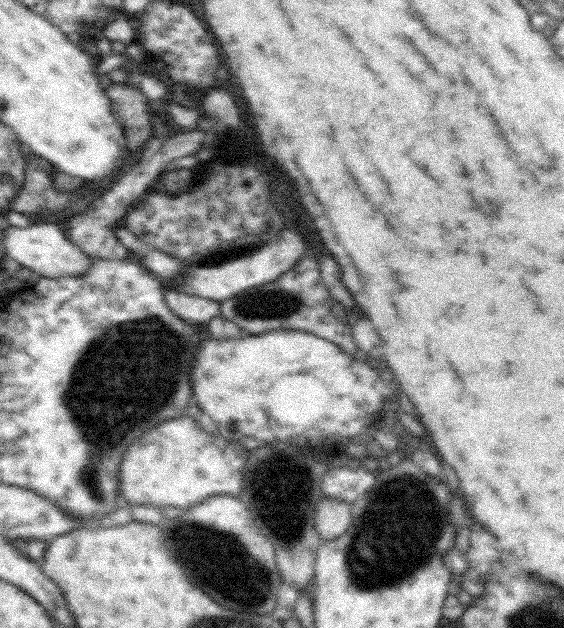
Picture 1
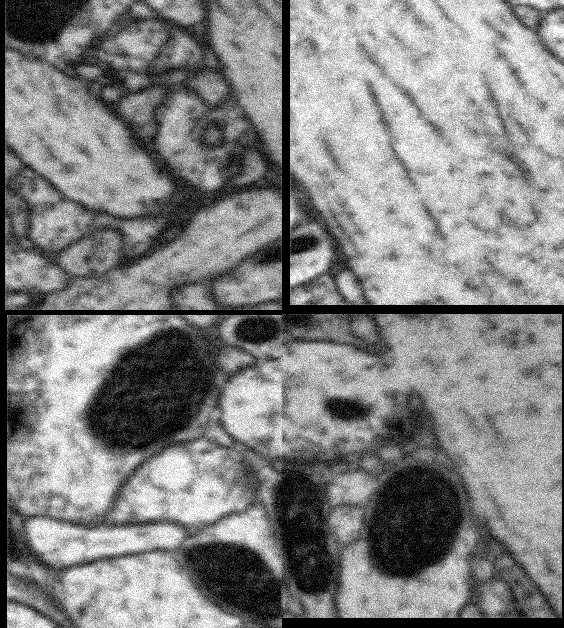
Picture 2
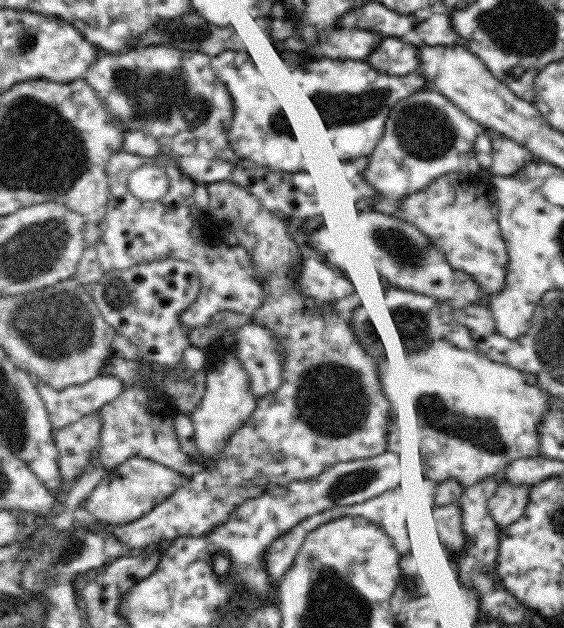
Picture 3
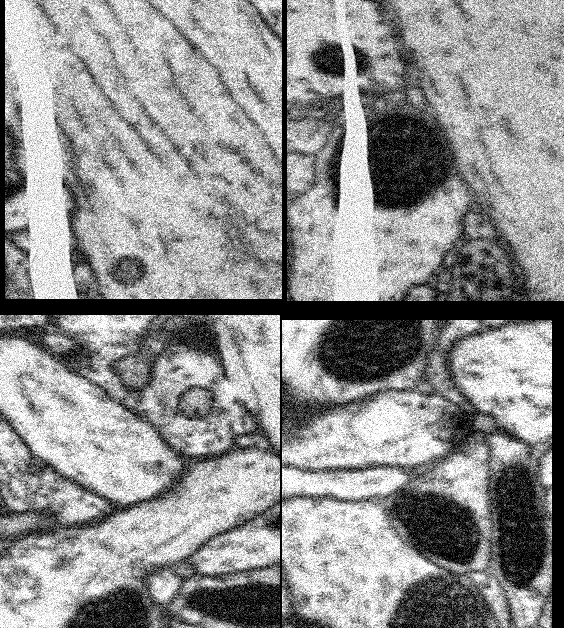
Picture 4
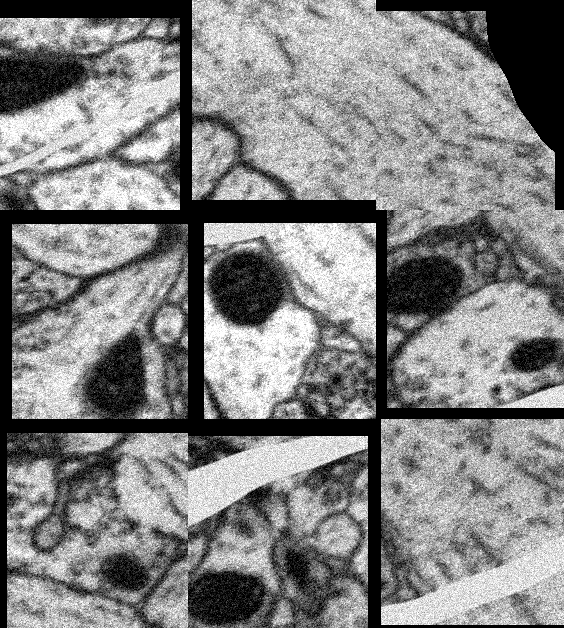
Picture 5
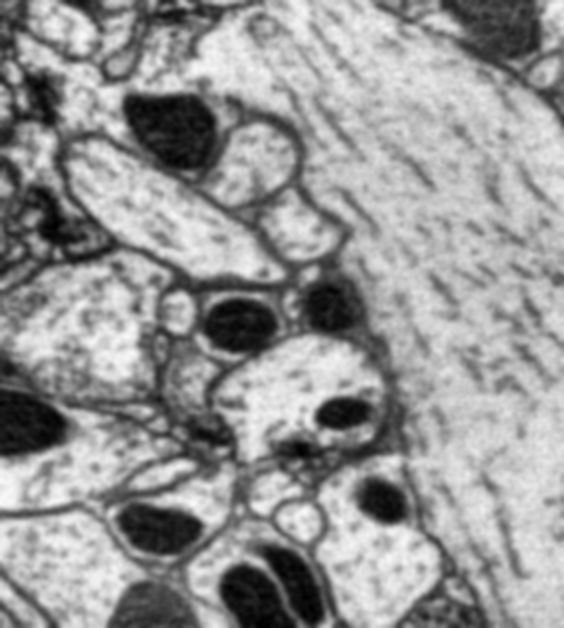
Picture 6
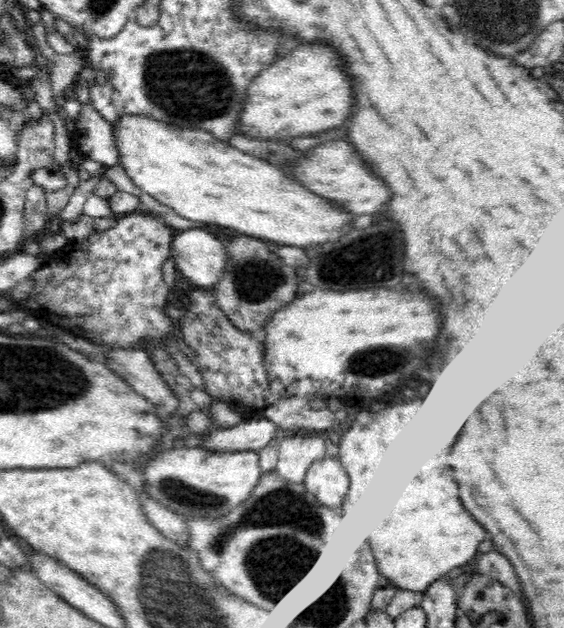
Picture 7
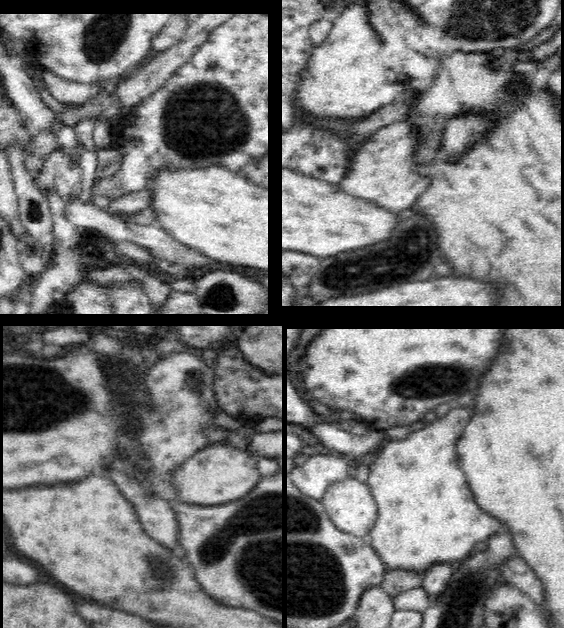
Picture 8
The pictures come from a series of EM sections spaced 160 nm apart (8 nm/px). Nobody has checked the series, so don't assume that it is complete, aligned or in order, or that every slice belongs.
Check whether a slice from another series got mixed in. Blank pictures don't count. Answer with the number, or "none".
3

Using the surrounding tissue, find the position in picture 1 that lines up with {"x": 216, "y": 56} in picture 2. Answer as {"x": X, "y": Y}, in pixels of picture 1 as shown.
{"x": 226, "y": 35}

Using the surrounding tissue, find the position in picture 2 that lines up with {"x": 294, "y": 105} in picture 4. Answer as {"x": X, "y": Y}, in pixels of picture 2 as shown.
{"x": 338, "y": 457}

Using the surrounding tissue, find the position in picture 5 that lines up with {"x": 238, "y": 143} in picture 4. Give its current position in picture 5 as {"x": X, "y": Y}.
{"x": 392, "y": 116}

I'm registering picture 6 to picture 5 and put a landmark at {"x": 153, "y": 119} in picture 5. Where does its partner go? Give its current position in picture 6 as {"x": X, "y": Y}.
{"x": 113, "y": 483}

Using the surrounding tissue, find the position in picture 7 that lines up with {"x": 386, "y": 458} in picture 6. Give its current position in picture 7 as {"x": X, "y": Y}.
{"x": 396, "y": 416}

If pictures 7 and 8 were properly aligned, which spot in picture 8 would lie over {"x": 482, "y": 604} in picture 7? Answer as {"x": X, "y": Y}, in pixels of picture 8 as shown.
{"x": 486, "y": 608}

